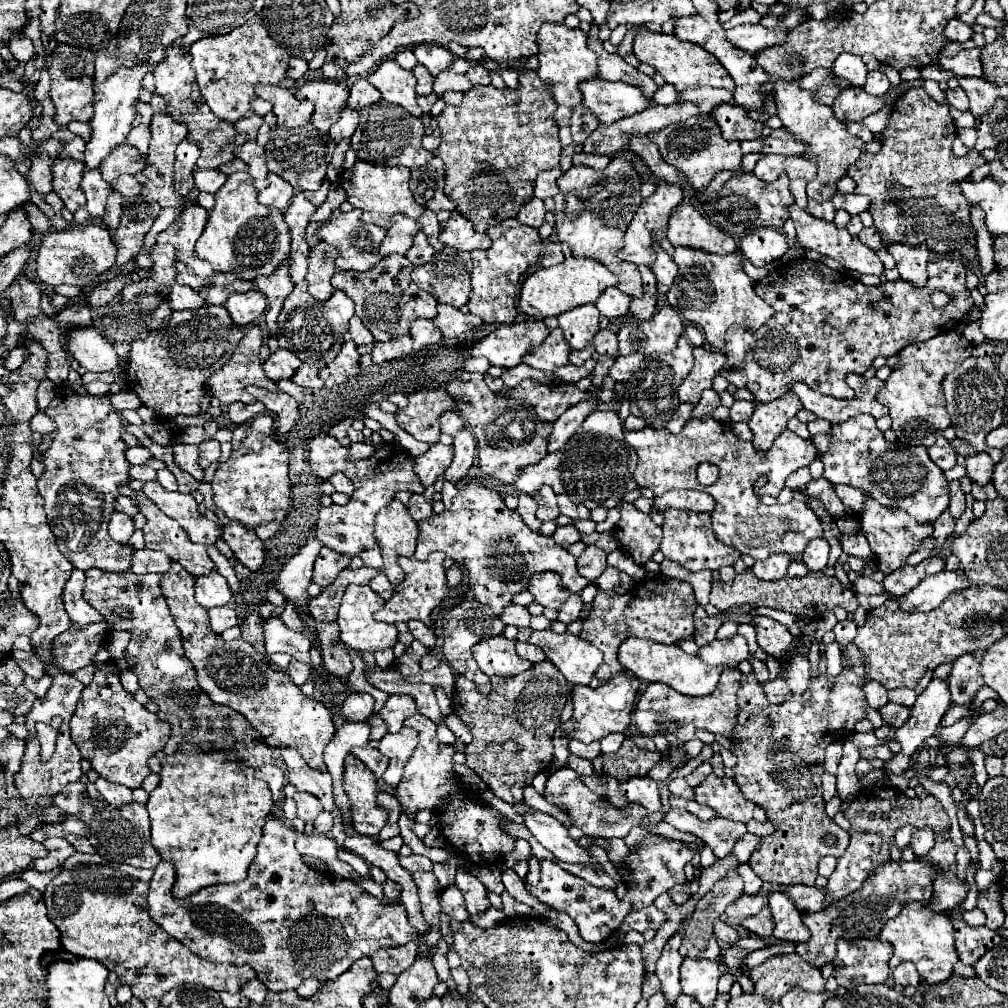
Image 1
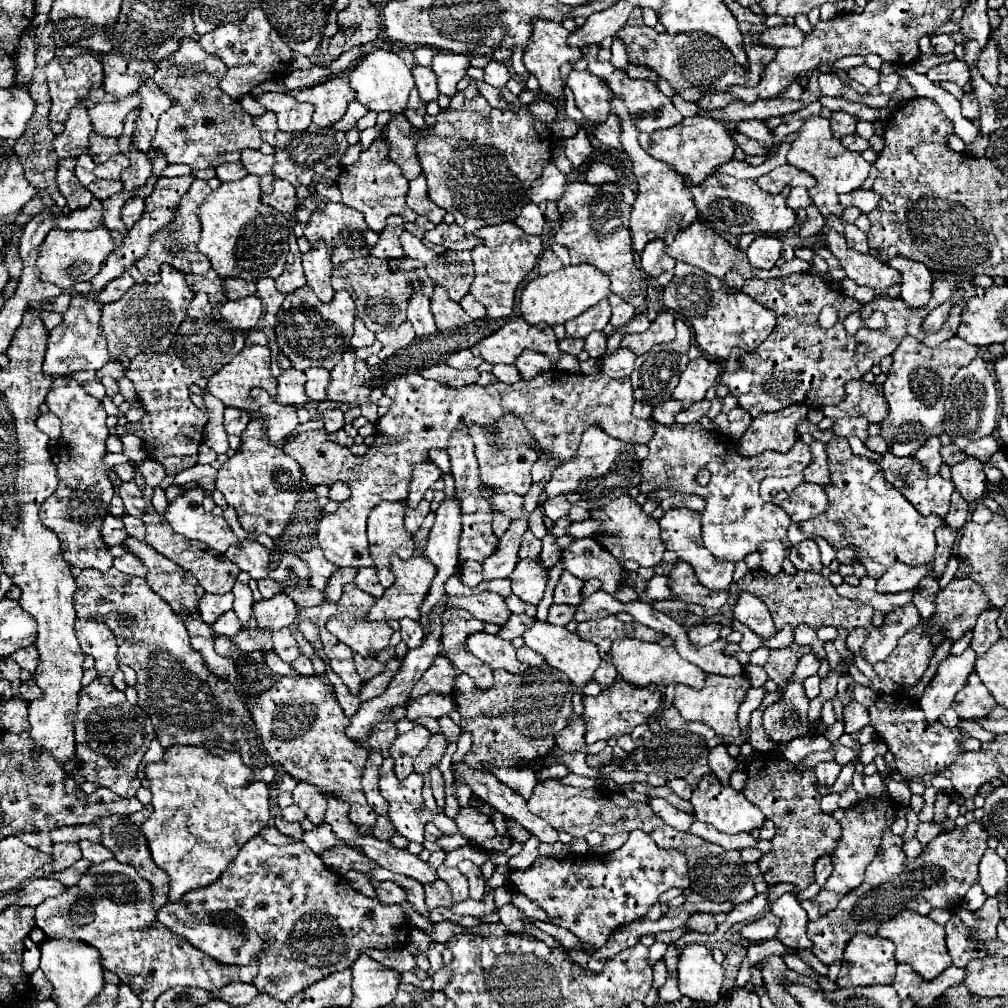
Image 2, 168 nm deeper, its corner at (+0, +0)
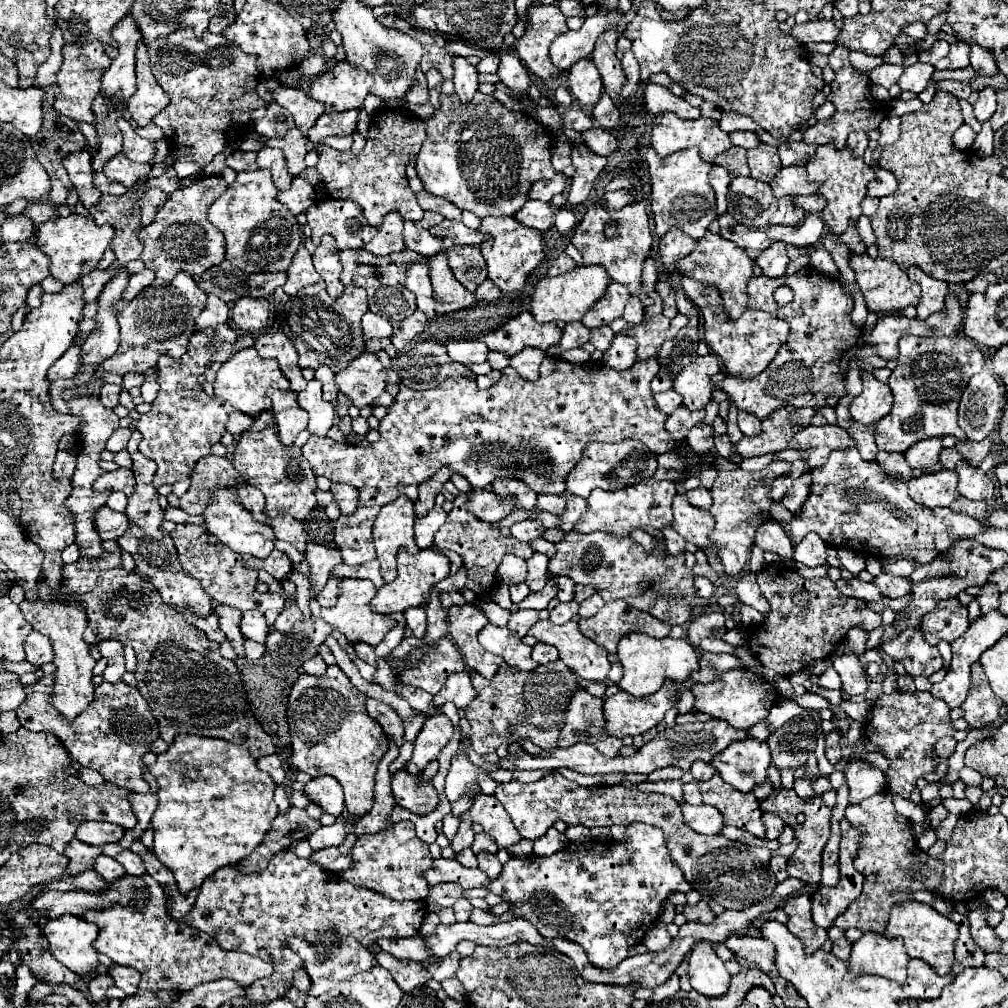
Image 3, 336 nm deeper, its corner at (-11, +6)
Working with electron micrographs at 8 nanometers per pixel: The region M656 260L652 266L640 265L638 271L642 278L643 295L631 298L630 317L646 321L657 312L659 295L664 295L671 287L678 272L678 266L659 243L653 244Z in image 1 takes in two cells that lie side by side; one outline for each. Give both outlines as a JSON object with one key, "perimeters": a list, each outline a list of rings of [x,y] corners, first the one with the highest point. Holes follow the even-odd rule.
{"perimeters":[[[[659,243],[653,244],[653,250],[656,251],[656,260],[650,266],[650,270],[657,280],[657,292],[659,295],[664,295],[677,275],[678,266],[674,263],[672,256],[659,247]]],[[[638,266],[642,278],[643,295],[631,298],[630,317],[641,321],[646,321],[657,312],[659,293],[657,292],[657,280],[650,266]]]]}

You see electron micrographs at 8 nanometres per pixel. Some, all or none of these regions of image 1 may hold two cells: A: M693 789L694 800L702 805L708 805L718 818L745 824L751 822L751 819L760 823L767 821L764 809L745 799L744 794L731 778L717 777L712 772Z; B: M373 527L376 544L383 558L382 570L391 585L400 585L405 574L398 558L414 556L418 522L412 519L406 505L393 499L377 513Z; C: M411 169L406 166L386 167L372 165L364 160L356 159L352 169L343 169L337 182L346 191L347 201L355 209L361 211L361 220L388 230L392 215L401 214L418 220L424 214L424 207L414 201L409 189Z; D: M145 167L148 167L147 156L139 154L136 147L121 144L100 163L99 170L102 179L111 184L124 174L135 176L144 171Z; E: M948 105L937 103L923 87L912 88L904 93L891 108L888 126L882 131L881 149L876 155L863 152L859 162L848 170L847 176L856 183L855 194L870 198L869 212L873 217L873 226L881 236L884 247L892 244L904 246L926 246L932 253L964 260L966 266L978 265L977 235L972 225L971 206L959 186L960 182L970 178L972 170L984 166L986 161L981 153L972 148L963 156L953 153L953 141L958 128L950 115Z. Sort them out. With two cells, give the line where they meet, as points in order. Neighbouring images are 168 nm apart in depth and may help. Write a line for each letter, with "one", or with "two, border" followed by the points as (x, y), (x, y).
A: one
B: one
C: one
D: one
E: one

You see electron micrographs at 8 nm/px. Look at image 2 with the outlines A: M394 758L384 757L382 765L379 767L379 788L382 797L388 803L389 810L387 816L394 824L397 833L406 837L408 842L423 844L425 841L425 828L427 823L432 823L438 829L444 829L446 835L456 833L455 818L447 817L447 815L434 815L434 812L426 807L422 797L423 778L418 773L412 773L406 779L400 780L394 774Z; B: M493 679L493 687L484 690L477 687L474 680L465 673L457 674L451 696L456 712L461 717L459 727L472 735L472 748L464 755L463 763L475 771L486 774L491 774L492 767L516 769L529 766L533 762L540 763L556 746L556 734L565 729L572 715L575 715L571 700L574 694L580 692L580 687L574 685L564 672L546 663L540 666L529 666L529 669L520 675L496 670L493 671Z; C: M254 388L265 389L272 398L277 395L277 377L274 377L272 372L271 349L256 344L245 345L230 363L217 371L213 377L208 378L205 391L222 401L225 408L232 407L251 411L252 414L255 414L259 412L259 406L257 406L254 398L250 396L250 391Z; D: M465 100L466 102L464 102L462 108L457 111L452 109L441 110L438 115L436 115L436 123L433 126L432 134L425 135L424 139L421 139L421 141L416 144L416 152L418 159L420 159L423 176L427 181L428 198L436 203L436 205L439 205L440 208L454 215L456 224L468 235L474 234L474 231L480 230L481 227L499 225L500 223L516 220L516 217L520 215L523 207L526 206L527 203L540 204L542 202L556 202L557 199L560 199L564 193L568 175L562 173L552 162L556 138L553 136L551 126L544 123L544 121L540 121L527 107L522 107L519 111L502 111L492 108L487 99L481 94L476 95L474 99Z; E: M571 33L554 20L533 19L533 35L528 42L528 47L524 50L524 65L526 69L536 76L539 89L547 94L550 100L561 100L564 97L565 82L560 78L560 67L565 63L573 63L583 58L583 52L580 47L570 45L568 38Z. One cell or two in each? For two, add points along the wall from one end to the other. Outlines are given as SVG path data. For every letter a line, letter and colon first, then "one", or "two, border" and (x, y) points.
A: one
B: one
C: one
D: two, border (551, 162), (543, 168), (541, 173), (531, 183), (528, 191), (530, 202)
E: one

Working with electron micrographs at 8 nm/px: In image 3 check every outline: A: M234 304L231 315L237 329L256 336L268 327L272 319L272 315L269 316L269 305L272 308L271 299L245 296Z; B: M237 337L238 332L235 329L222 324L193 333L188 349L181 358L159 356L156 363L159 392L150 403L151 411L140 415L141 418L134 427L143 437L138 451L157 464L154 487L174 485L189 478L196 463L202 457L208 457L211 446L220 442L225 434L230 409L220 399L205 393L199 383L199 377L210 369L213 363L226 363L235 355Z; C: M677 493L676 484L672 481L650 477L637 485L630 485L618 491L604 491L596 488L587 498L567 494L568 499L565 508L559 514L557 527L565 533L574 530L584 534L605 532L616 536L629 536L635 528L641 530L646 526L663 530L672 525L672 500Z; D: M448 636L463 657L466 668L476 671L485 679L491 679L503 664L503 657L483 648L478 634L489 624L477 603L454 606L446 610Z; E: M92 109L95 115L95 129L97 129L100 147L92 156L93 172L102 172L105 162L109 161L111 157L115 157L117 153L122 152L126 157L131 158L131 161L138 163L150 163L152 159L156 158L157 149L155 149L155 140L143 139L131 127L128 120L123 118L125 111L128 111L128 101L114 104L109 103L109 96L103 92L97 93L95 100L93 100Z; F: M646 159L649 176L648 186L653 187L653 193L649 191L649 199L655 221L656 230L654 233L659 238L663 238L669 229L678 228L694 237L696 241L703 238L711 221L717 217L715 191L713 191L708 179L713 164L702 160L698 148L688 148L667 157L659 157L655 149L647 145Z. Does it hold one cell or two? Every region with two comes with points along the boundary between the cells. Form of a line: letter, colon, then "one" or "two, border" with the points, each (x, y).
A: one
B: one
C: two, border (585, 498), (585, 507), (574, 523), (573, 529)
D: one
E: two, border (122, 117), (115, 122), (122, 134), (122, 151)
F: one

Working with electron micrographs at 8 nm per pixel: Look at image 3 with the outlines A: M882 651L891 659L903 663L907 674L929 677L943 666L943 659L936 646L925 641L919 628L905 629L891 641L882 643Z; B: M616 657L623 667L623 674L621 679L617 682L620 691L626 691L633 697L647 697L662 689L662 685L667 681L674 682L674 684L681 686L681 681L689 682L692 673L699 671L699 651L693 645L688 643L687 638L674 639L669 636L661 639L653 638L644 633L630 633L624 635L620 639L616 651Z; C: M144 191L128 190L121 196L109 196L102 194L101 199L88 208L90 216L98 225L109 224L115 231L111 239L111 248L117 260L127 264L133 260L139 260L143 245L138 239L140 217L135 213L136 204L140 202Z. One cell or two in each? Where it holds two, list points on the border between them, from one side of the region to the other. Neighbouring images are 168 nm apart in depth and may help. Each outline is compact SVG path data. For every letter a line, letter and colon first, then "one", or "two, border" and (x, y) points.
A: one
B: one
C: one

